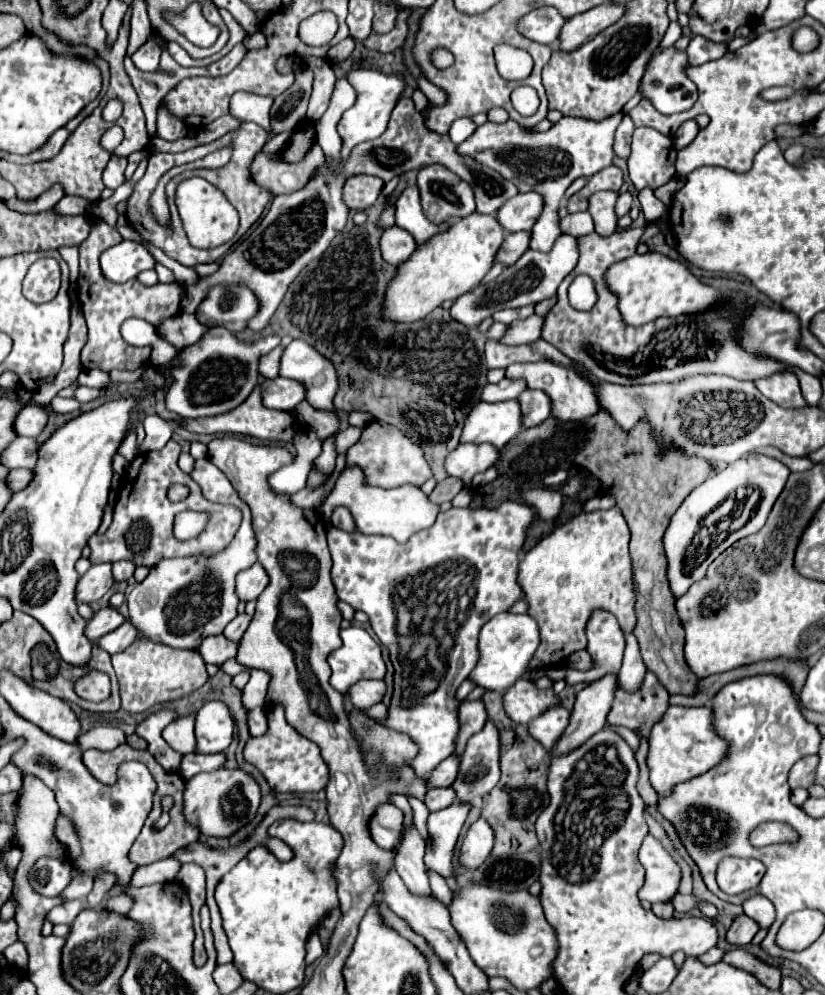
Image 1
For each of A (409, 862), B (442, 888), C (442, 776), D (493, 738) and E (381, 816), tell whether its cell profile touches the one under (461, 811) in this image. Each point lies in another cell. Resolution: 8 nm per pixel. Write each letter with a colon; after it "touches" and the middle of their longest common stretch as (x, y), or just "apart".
A: touches (423, 857)
B: touches (437, 872)
C: apart
D: touches (464, 801)
E: apart

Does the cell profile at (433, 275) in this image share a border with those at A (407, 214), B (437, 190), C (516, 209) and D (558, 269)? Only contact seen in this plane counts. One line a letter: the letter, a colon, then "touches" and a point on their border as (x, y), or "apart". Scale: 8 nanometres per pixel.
A: touches (439, 233)
B: touches (467, 215)
C: touches (500, 224)
D: touches (467, 292)

